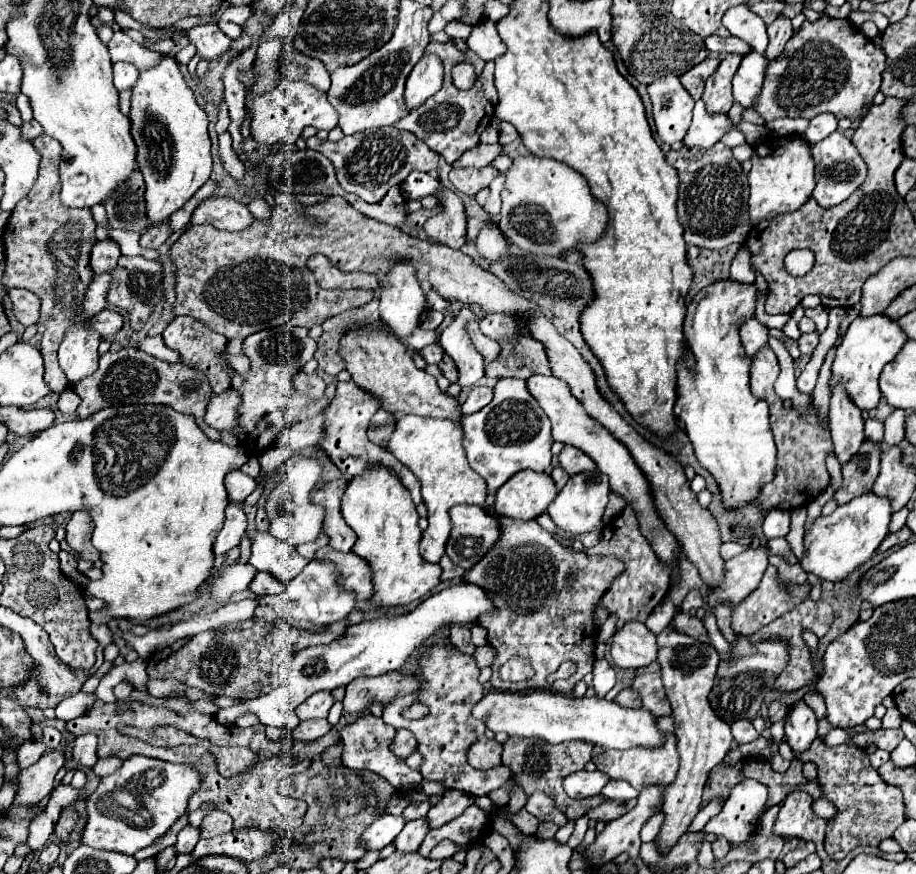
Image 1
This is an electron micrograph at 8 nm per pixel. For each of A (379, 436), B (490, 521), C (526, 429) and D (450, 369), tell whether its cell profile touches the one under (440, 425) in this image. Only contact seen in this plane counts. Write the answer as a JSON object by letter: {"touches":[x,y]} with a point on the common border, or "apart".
{"A":{"touches":[391,436]},"B":{"touches":[450,519]},"C":{"touches":[467,458]},"D":"apart"}

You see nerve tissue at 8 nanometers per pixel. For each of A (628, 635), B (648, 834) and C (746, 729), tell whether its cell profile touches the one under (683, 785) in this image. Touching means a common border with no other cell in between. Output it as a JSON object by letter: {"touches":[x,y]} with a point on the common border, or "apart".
{"A":{"touches":[657,647]},"B":{"touches":[661,824]},"C":{"touches":[731,733]}}

